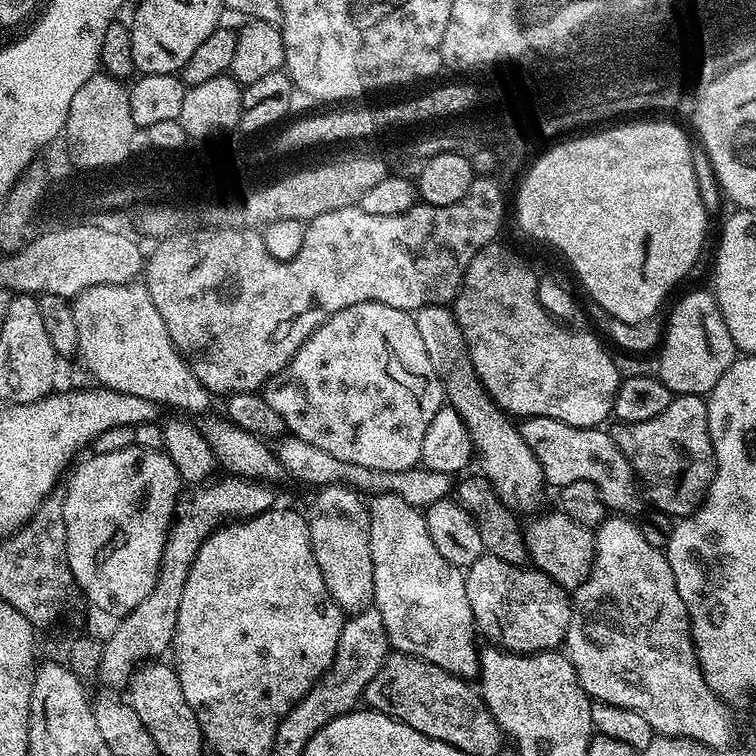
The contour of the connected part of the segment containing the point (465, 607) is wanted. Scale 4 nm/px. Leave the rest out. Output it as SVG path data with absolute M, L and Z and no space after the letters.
M377 492L367 501L369 512L370 554L374 566L374 607L382 614L389 645L397 652L422 658L455 676L480 676L480 652L476 648L478 629L472 619L470 602L466 598L465 573L454 567L430 542L421 509L398 494Z

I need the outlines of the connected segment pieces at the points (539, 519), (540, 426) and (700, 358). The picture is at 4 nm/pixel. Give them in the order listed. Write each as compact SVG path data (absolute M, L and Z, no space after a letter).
M559 510L548 512L545 516L533 515L532 521L524 528L524 540L528 544L531 563L545 572L558 586L575 590L586 582L596 557L596 538L593 529L574 522L574 518L566 518Z
M545 416L521 419L518 427L526 446L534 450L534 458L538 458L542 466L545 481L551 487L553 484L553 489L570 486L570 482L594 482L598 494L602 494L602 502L613 513L636 514L632 512L639 510L642 496L636 474L615 439L609 433L607 436L603 427L579 428Z
M688 292L672 308L668 324L662 328L662 343L658 348L660 365L655 375L676 396L704 396L711 393L718 378L738 358L738 349L722 318L715 295L708 292Z

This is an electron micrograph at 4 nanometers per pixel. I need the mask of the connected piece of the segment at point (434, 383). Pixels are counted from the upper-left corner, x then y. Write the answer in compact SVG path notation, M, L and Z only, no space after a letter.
M362 302L354 306L346 306L346 310L338 310L325 324L318 325L314 334L310 334L310 338L306 338L303 346L296 351L292 361L268 381L262 395L269 406L281 416L287 431L291 435L297 436L302 442L310 442L310 446L318 446L318 450L326 450L326 454L334 454L334 458L338 458L342 462L387 472L401 472L420 464L422 438L426 438L430 418L434 418L434 414L438 414L438 410L445 407L446 404L442 382L430 363L430 354L426 354L426 345L418 335L415 315L378 302Z

